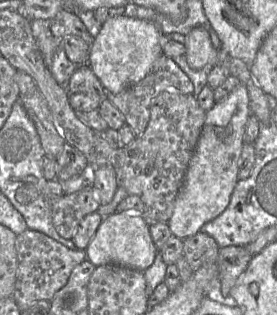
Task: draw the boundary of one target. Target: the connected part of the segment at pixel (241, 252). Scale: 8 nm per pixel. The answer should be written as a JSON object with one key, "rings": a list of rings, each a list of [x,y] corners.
{"rings":[[[227,246],[219,249],[217,264],[223,296],[229,294],[239,276],[246,270],[252,257],[245,246]]]}

